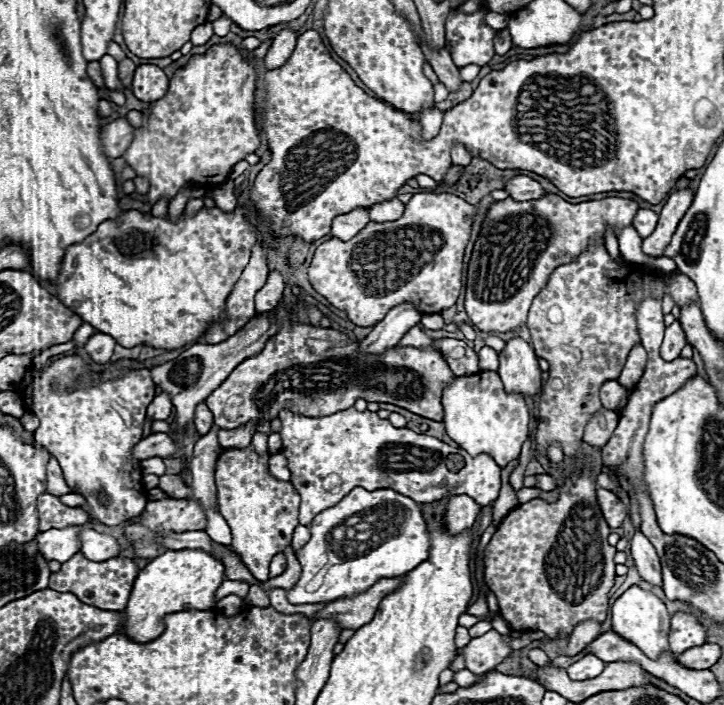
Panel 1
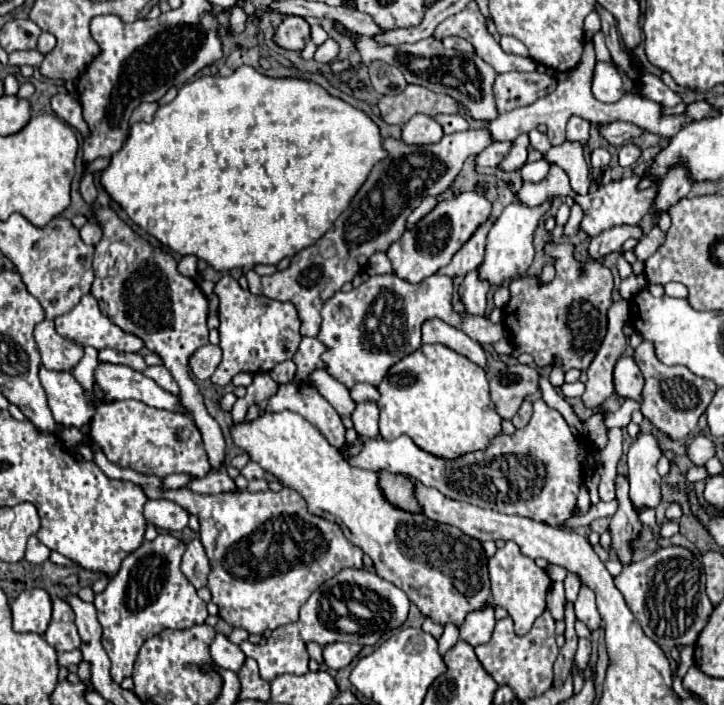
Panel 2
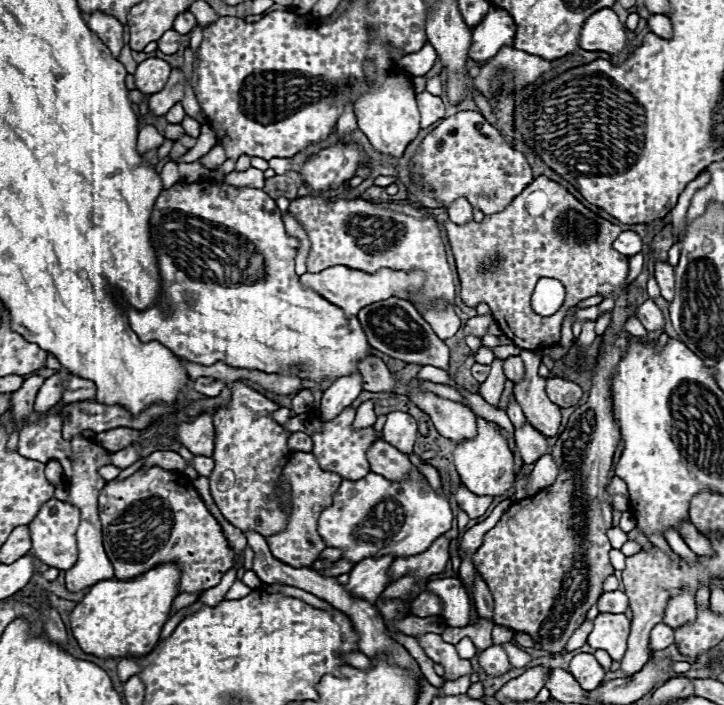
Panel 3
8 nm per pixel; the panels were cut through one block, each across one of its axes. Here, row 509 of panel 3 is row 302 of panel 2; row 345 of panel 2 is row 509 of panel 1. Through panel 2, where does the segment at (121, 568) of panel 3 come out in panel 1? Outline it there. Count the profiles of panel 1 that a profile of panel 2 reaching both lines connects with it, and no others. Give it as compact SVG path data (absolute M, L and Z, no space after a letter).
M162 498L162 500L148 500L144 512L124 526L124 536L130 540L136 558L152 560L160 556L166 548L162 546L164 532L188 532L188 528L206 530L206 512L196 500L182 500L182 498Z

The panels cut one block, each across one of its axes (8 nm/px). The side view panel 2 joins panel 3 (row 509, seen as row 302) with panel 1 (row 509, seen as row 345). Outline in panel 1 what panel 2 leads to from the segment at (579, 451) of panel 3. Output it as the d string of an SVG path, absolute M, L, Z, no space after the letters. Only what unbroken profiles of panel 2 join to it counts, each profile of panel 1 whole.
M586 464L574 470L570 476L562 478L562 484L554 488L558 492L556 502L546 502L542 498L528 500L516 506L504 516L498 530L494 532L490 544L484 550L484 580L488 588L498 598L500 616L516 632L542 630L548 638L554 638L560 630L572 632L582 620L604 622L608 616L608 592L614 586L614 554L616 548L608 544L608 534L612 532L600 516L600 506L596 500L596 476L598 472Z

